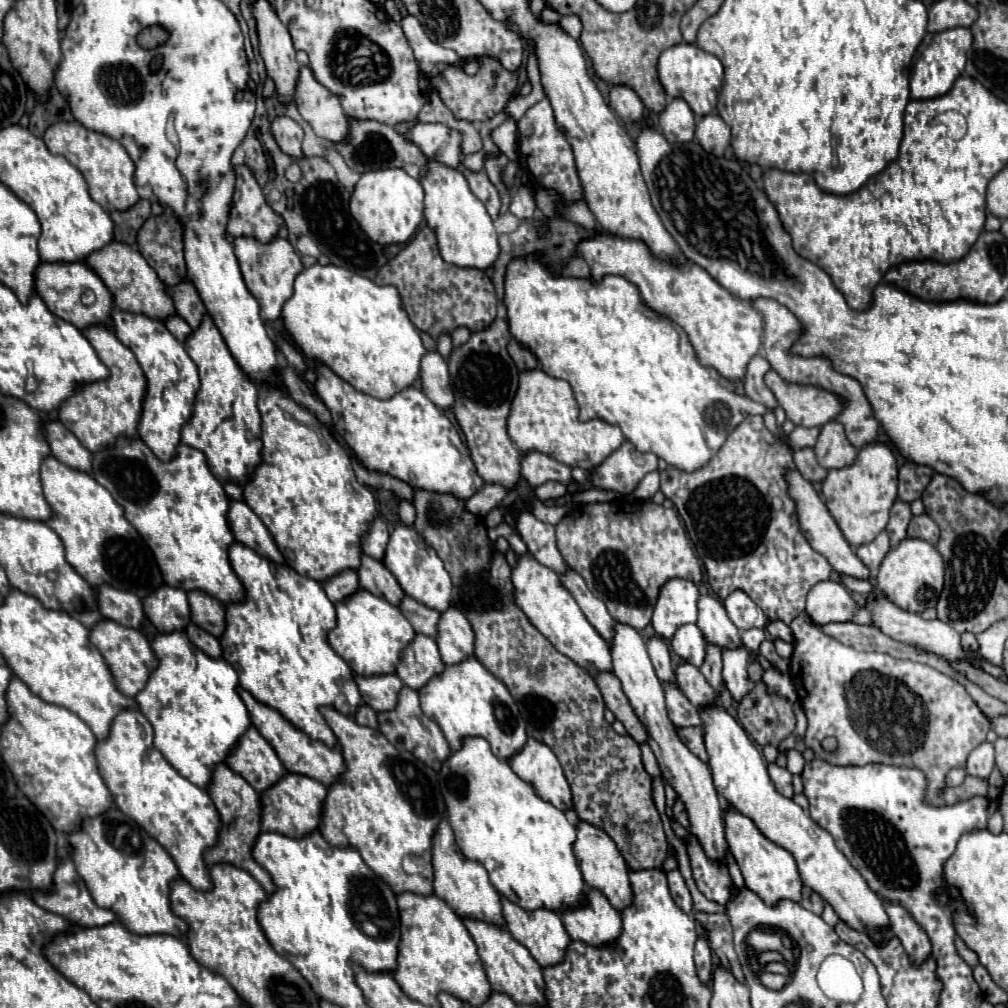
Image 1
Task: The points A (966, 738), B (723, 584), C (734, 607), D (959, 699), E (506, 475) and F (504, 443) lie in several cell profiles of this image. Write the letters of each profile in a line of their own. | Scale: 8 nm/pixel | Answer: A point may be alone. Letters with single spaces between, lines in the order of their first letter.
A D
B
C
E F

